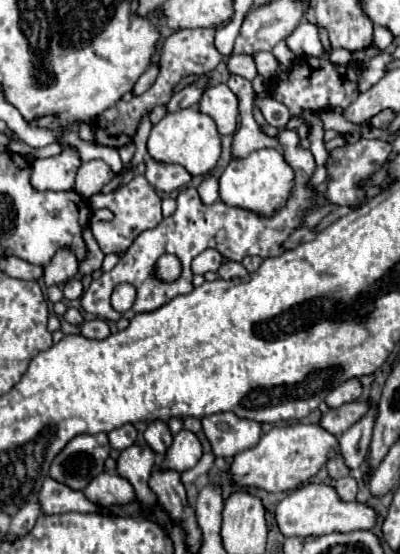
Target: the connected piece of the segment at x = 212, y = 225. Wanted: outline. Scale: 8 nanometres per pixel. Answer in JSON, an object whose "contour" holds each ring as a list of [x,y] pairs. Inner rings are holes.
{"contour":[[[281,131],[277,135],[279,143],[281,143],[281,151],[285,155],[285,161],[293,167],[295,171],[295,187],[293,187],[293,195],[287,201],[287,205],[273,217],[263,219],[251,211],[239,209],[239,207],[229,207],[223,201],[217,201],[213,205],[205,205],[199,197],[197,197],[197,189],[195,187],[185,187],[179,191],[177,197],[177,211],[163,219],[161,225],[157,225],[155,229],[149,229],[145,233],[141,233],[133,245],[129,247],[129,251],[119,259],[119,263],[109,271],[103,273],[99,279],[95,279],[89,289],[83,293],[81,297],[81,305],[87,313],[97,315],[101,319],[111,319],[117,321],[123,317],[123,313],[113,311],[109,297],[111,291],[117,283],[129,283],[137,289],[137,299],[135,305],[125,313],[127,319],[131,319],[137,313],[145,313],[145,311],[155,311],[157,307],[161,307],[163,303],[167,303],[169,299],[177,297],[177,295],[187,295],[191,291],[191,259],[197,257],[199,253],[203,253],[205,249],[217,249],[221,255],[225,255],[225,259],[229,261],[243,261],[245,255],[259,255],[263,259],[267,257],[277,257],[285,251],[283,243],[289,239],[289,235],[293,231],[299,229],[299,223],[307,217],[307,211],[315,207],[315,193],[311,187],[311,177],[317,169],[315,159],[311,155],[311,151],[305,151],[299,147],[299,135],[295,131]],[[163,253],[171,253],[177,255],[177,259],[181,261],[181,275],[175,281],[161,281],[157,277],[157,259]]]}

